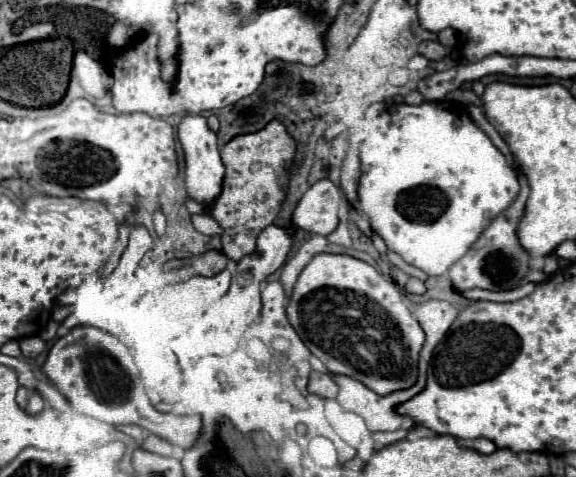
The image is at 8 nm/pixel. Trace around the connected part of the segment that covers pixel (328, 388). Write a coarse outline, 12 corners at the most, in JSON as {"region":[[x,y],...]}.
{"region":[[312,372],[308,392],[336,398],[338,386],[328,374]]}

